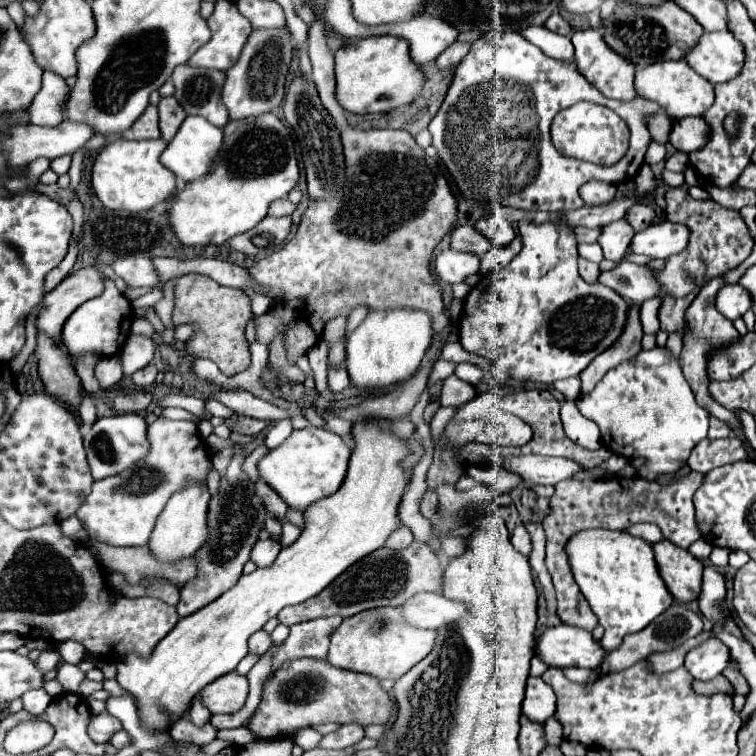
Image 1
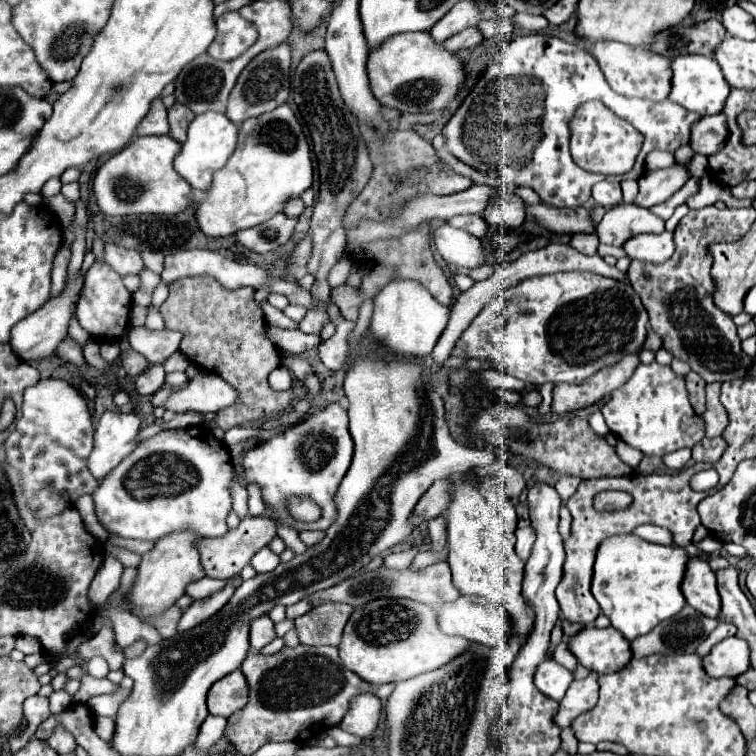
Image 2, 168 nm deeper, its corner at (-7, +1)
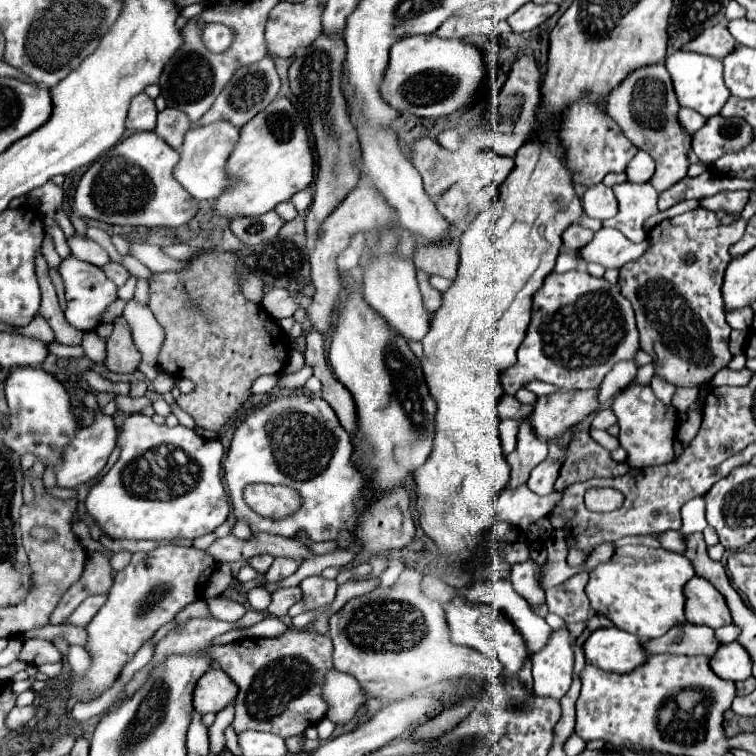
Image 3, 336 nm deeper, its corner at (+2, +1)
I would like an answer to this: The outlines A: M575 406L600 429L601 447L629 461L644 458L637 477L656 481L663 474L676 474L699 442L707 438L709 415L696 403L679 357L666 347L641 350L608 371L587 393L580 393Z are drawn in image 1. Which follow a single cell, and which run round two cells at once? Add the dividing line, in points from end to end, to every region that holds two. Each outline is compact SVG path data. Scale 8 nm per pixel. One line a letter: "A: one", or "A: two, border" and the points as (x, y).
A: one

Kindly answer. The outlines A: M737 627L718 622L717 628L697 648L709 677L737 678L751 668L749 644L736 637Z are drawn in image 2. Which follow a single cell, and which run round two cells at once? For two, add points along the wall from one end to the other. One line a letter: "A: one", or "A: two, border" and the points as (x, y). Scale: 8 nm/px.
A: two, border (735, 636), (729, 636), (721, 640), (702, 657)

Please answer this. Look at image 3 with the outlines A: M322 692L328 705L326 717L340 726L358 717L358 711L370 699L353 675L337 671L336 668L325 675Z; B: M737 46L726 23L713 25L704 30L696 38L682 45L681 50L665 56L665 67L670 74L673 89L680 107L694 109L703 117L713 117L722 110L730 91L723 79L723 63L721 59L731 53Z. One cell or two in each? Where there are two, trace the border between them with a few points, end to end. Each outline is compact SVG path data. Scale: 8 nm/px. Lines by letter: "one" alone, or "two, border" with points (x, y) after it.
A: one
B: two, border (681, 50), (700, 52), (720, 60)

